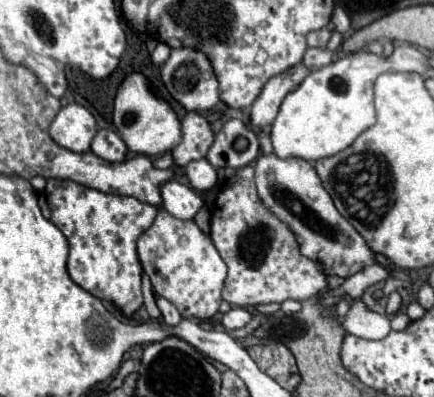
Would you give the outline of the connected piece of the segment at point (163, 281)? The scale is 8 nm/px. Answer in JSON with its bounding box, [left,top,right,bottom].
[137,206,227,320]

